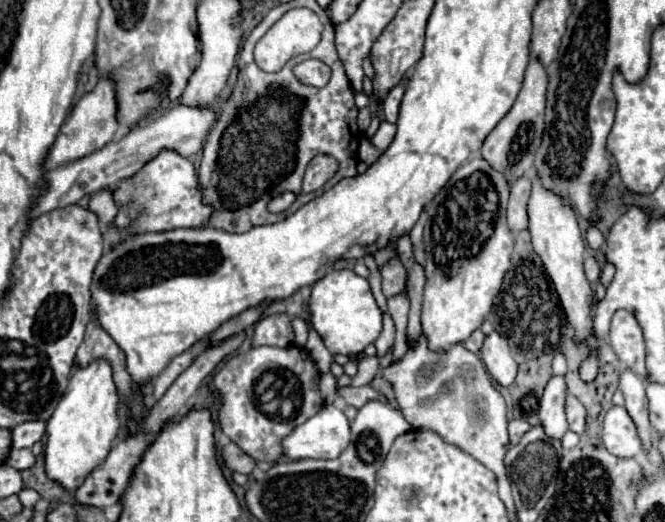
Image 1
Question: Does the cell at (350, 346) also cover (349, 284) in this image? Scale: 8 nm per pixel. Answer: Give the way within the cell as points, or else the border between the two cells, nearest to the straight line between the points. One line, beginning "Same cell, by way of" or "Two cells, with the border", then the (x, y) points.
Same cell, by way of (349, 315)

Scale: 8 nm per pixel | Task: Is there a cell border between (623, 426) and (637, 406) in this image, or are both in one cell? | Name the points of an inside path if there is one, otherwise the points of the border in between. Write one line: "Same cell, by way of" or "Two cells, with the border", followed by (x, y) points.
Two cells, with the border (624, 406), (633, 420), (634, 426), (637, 426), (638, 438), (641, 438), (644, 455)

